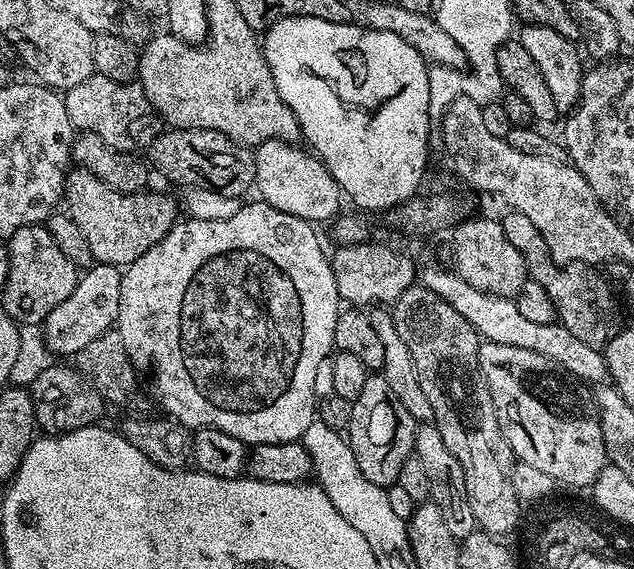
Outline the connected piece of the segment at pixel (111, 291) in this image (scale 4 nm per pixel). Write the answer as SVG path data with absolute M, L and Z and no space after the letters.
M94 264L78 277L75 292L71 292L63 304L51 308L45 321L40 323L41 335L45 337L50 355L75 356L91 340L95 340L95 336L114 329L121 299L121 275L122 271L118 267Z

